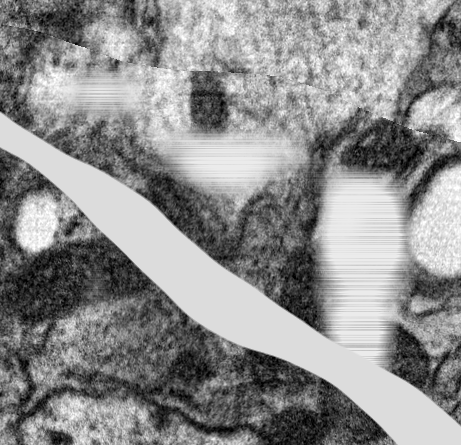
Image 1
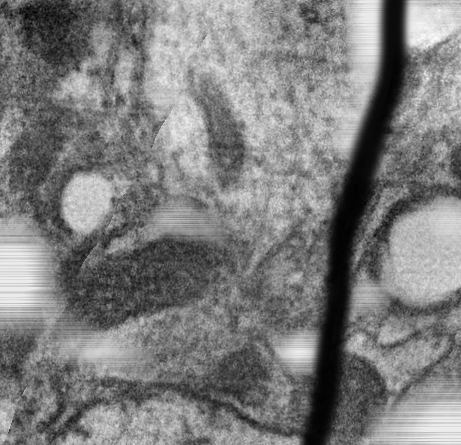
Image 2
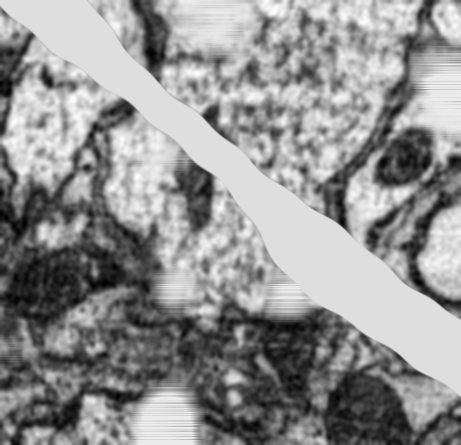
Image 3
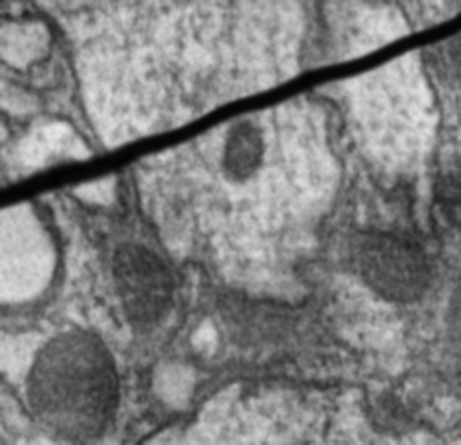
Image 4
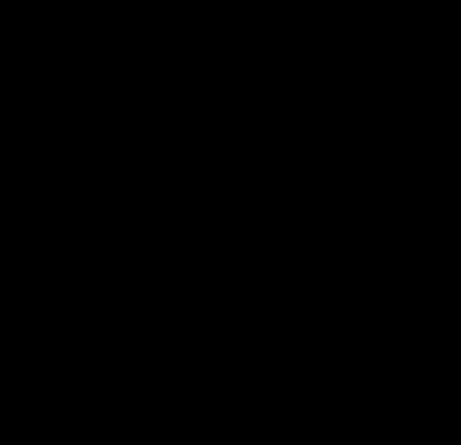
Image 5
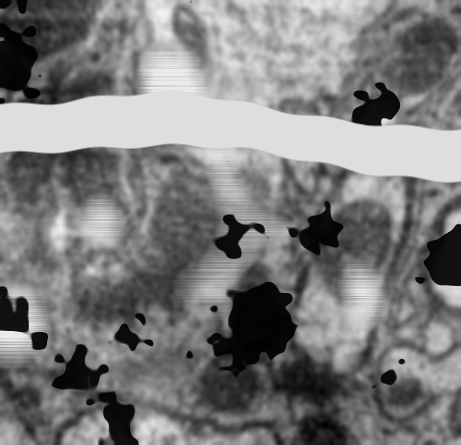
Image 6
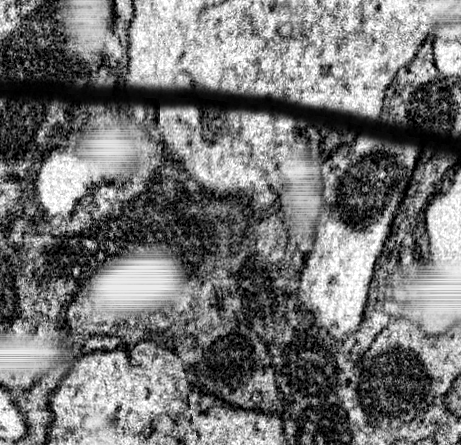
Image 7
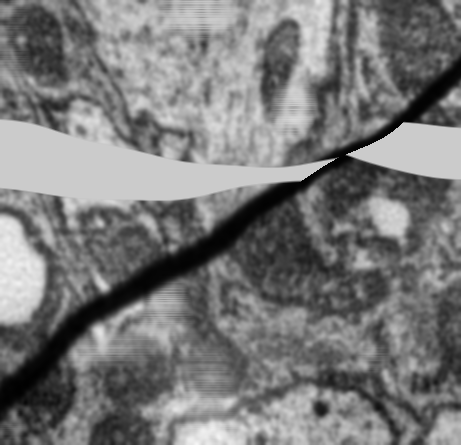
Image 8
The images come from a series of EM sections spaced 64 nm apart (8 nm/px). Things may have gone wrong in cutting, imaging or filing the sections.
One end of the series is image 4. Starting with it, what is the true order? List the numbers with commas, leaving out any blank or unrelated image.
4, 3, 1, 2, 7, 8, 6

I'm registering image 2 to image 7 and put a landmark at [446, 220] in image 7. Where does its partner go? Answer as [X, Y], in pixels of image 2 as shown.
[408, 240]

